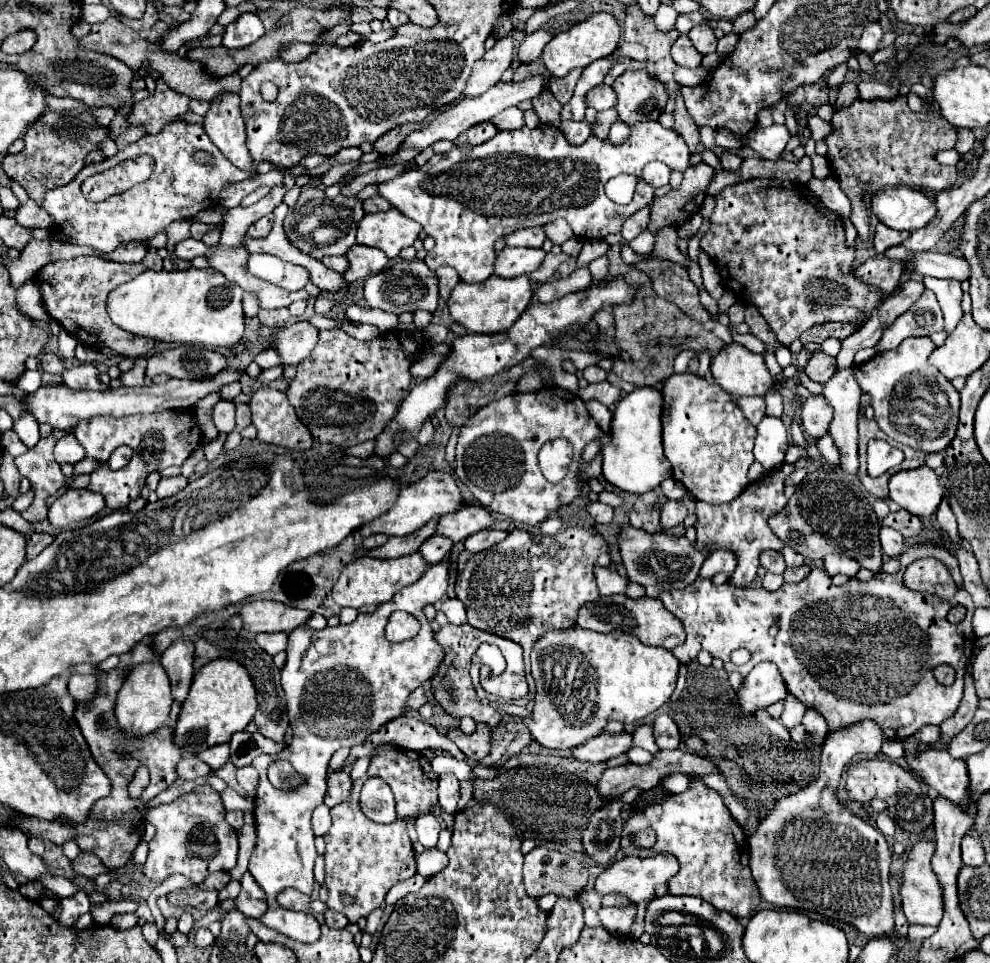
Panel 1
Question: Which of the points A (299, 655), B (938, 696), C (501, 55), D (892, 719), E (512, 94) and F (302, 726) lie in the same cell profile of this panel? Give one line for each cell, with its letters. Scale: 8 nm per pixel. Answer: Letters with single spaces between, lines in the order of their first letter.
A F
B D
C
E

